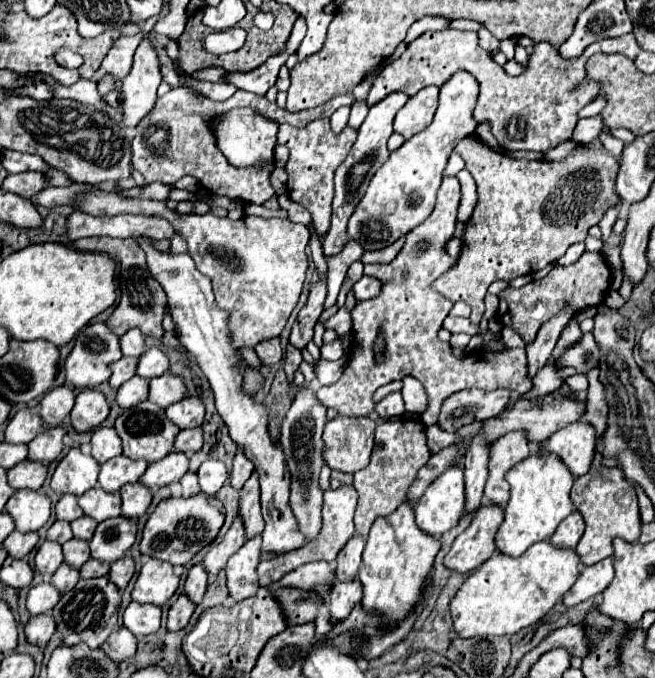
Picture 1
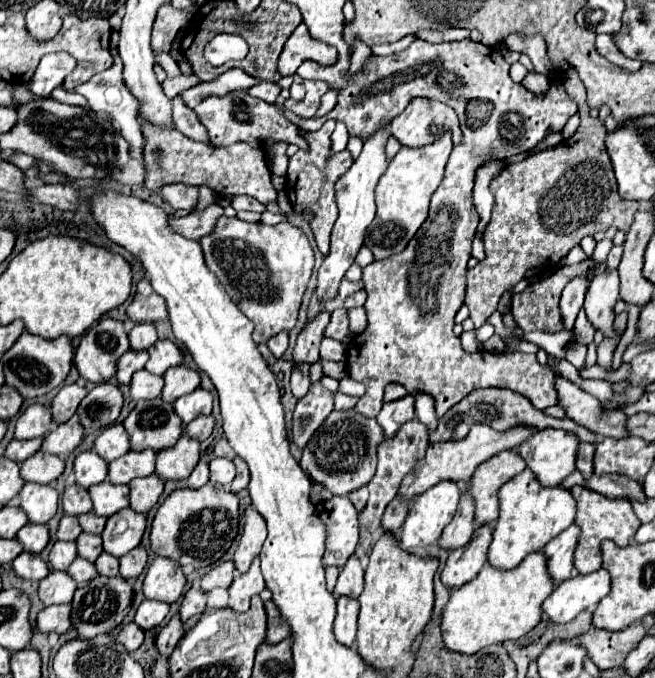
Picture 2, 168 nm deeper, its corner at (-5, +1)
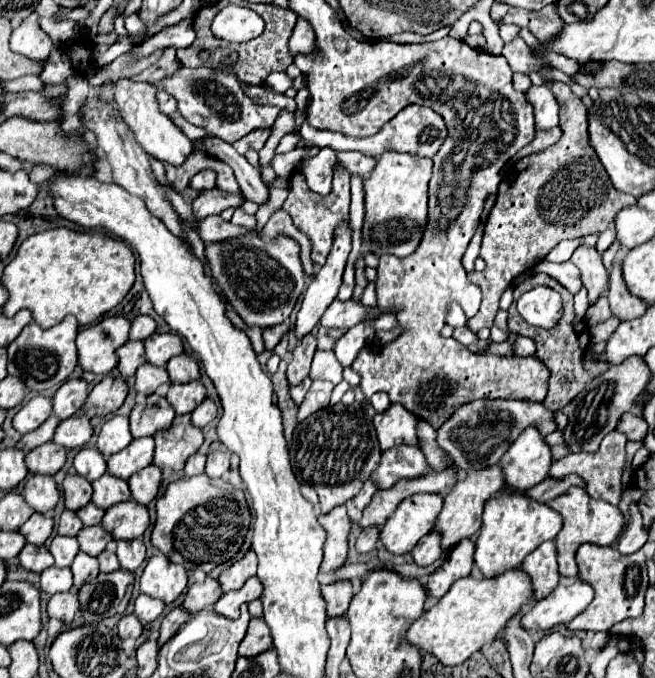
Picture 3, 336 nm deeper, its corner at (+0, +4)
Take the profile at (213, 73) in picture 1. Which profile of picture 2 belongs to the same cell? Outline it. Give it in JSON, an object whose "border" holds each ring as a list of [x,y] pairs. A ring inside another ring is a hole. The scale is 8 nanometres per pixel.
{"border":[[[181,74],[175,78],[166,78],[162,83],[162,88],[165,95],[169,99],[173,99],[176,95],[182,91],[189,89],[200,83],[199,78],[195,74],[184,76]]]}

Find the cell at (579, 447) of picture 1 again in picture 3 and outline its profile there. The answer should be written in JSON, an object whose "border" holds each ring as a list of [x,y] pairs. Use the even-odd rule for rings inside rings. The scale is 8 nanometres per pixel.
{"border":[[[526,429],[502,455],[500,467],[508,487],[526,491],[548,477],[550,449],[536,429]]]}

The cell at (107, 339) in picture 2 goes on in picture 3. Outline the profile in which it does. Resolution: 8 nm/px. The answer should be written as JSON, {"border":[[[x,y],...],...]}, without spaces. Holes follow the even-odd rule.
{"border":[[[104,317],[78,333],[78,365],[98,375],[110,373],[118,365],[116,349],[128,341],[130,321],[126,317]]]}

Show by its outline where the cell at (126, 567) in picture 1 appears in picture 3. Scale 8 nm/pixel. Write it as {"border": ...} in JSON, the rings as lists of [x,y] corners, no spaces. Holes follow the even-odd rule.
{"border":[[[132,539],[132,541],[116,541],[116,555],[120,559],[122,569],[128,571],[136,571],[144,557],[146,557],[146,545],[142,543],[142,539]]]}

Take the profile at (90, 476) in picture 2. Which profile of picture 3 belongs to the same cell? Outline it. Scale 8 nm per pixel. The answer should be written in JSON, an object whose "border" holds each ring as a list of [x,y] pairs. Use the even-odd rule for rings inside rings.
{"border":[[[84,447],[74,457],[74,469],[78,475],[86,477],[88,481],[94,481],[106,473],[106,459],[98,449]]]}

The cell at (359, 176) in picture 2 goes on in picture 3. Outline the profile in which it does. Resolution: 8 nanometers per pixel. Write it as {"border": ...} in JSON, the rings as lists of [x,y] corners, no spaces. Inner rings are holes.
{"border":[[[346,223],[338,227],[338,235],[326,259],[326,265],[318,269],[318,273],[314,275],[312,283],[306,289],[306,295],[302,299],[300,311],[296,315],[296,325],[294,325],[294,335],[298,341],[314,331],[320,317],[328,309],[328,305],[336,299],[350,249],[352,249],[350,225]]]}

